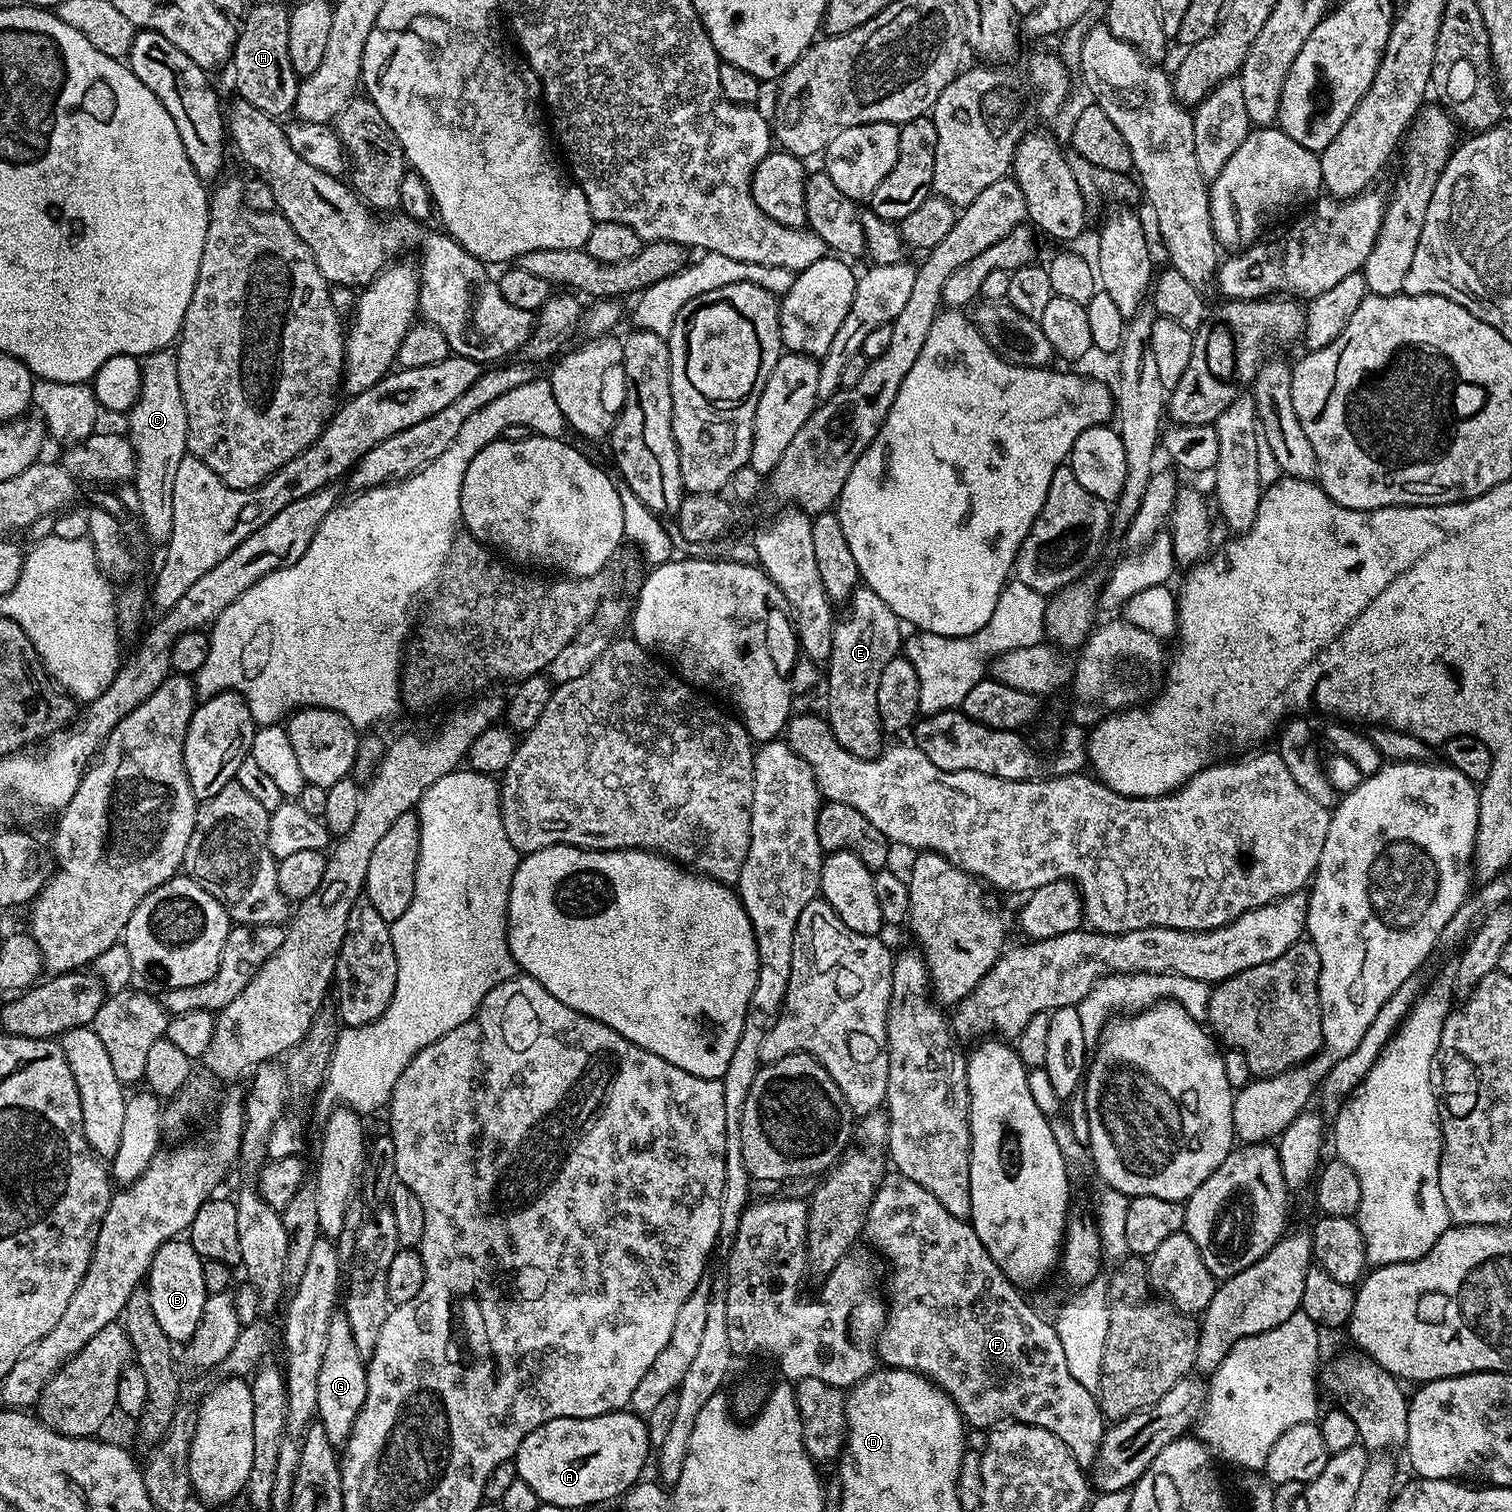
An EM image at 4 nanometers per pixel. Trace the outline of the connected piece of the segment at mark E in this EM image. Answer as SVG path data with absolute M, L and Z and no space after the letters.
M867 586L857 587L844 610L845 620L837 619L832 629L832 653L826 661L826 719L834 738L846 751L870 759L879 755L886 744L886 733L878 718L878 678L886 662L901 651L902 622L878 598L876 590Z

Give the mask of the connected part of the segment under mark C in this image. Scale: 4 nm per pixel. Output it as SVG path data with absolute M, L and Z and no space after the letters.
M175 351L152 352L143 357L140 393L126 420L126 435L136 451L134 485L141 503L138 520L144 523L149 542L164 546L174 530L174 473L178 470L178 462L182 462L188 452L186 402L182 398L182 386L178 386Z

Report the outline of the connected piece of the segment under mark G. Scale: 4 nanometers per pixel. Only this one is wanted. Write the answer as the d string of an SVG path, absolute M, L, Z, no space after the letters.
M343 1314L333 1315L330 1330L326 1334L326 1355L322 1358L322 1370L318 1370L318 1406L316 1414L326 1438L337 1450L343 1449L354 1430L354 1422L366 1402L368 1369L366 1362L358 1354L354 1344L354 1334L350 1332L350 1322Z

